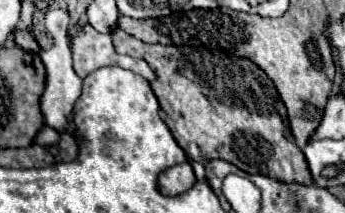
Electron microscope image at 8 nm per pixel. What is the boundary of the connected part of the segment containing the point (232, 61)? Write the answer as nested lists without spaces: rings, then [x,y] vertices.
[[[123,29],[115,31],[113,47],[121,55],[145,59],[157,73],[151,89],[169,117],[167,127],[191,161],[225,159],[245,173],[267,175],[283,183],[313,183],[305,155],[291,139],[285,105],[273,81],[255,63],[225,51],[149,45]]]

